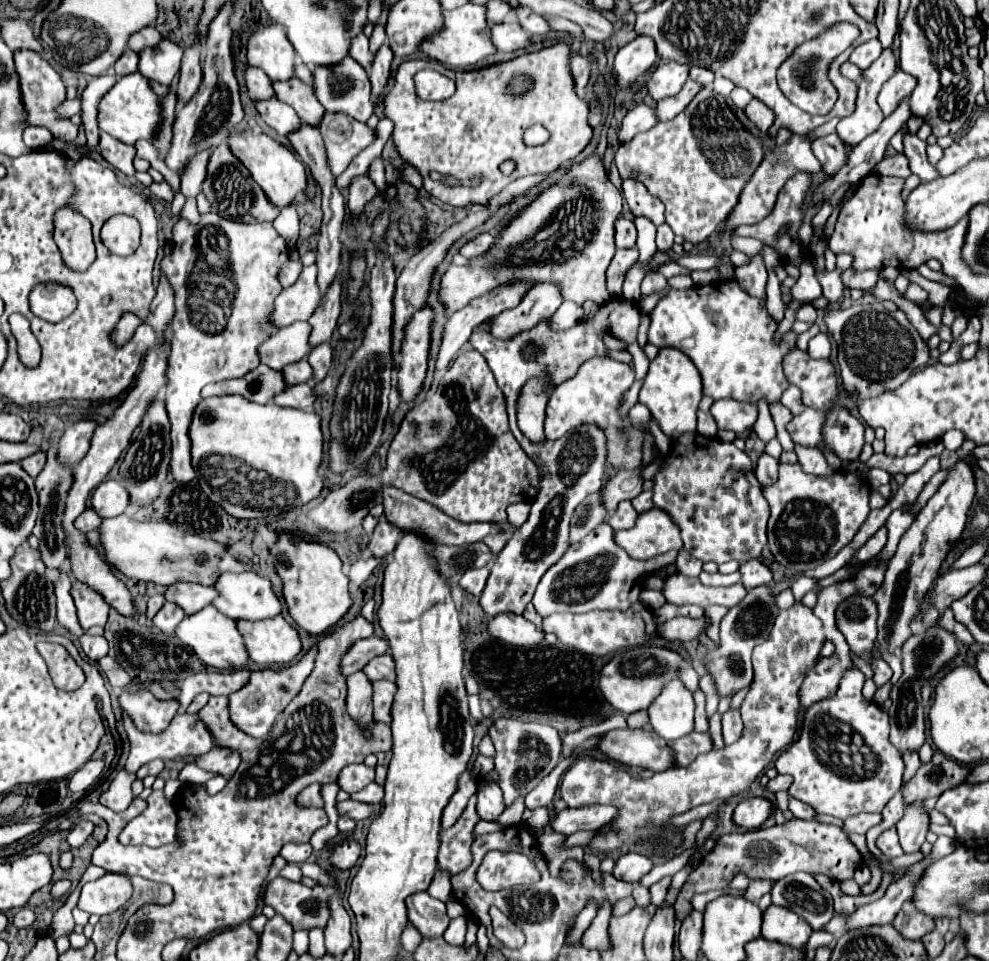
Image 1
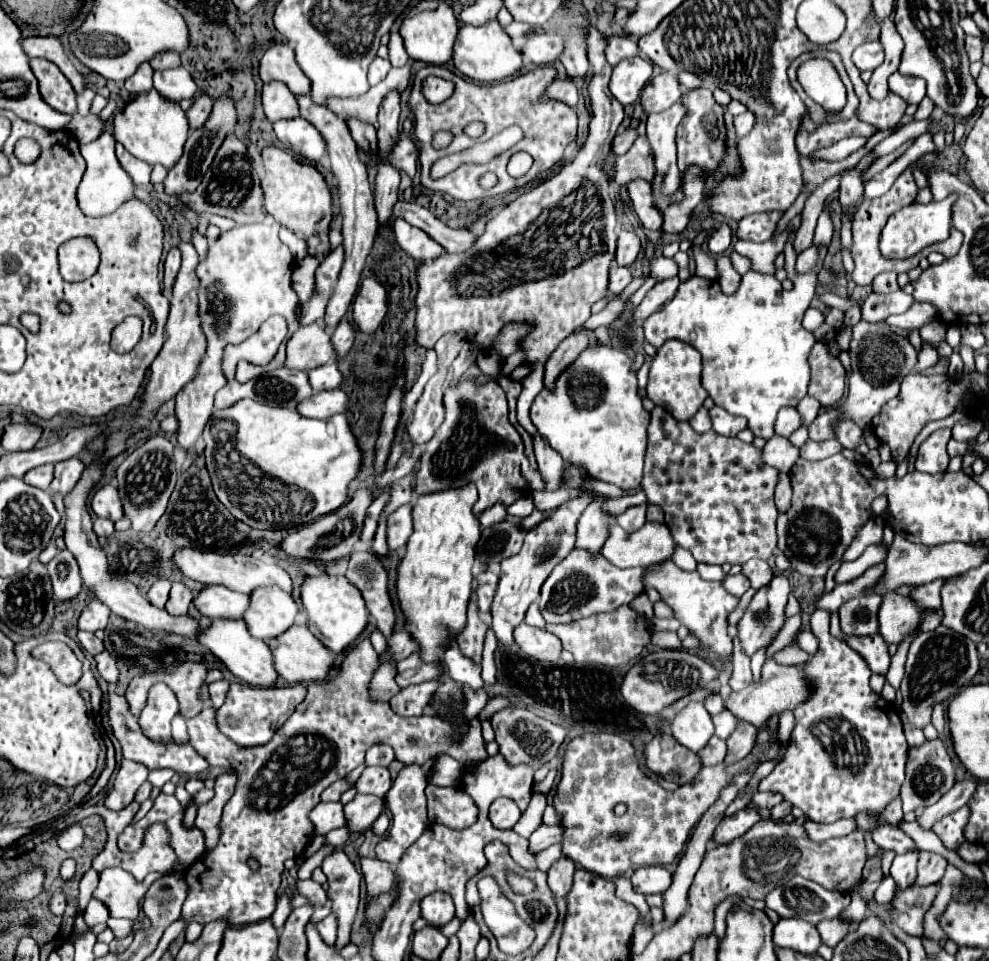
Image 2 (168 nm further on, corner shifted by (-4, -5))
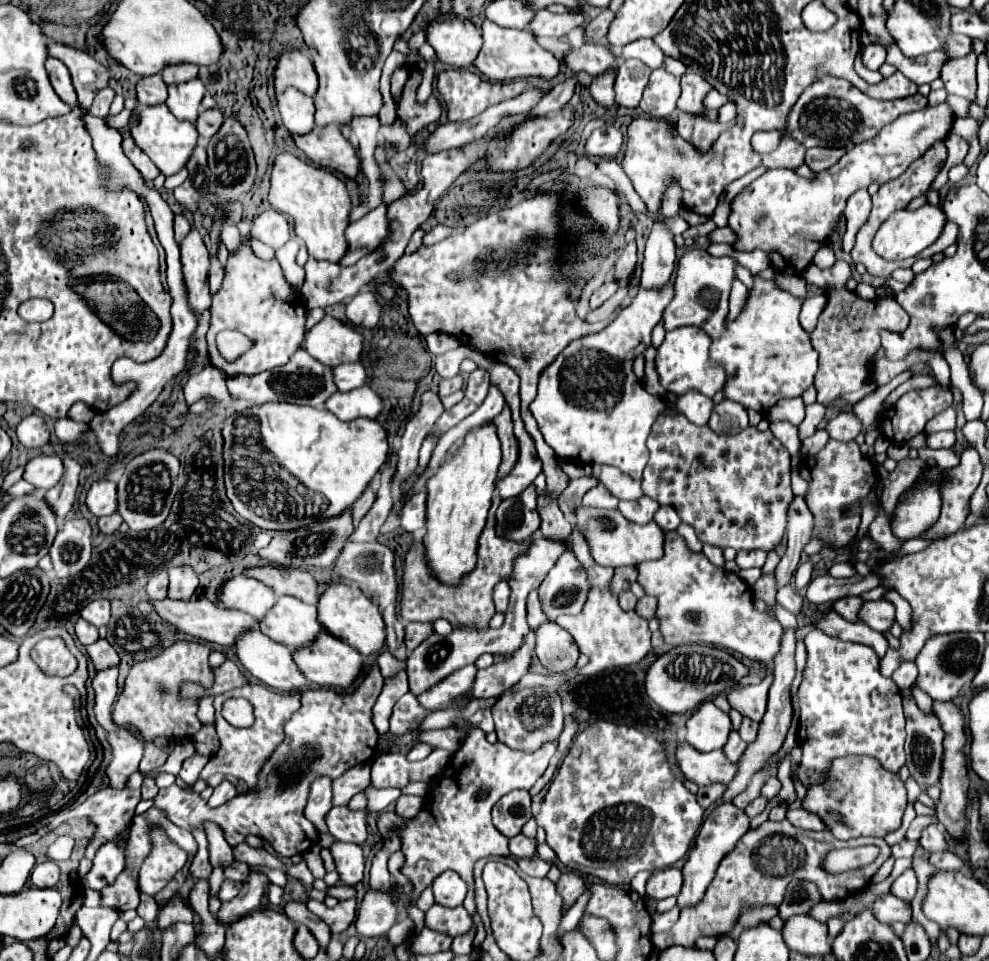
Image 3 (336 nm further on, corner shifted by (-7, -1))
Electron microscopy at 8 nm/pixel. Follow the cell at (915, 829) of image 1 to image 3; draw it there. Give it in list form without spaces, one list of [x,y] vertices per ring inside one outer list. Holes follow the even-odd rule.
[[[906,870],[904,874],[900,874],[900,878],[896,878],[892,882],[892,888],[890,888],[890,894],[894,894],[896,898],[904,900],[904,902],[912,902],[914,894],[916,894],[916,888],[918,888],[918,880],[916,880],[916,874],[914,870]]]

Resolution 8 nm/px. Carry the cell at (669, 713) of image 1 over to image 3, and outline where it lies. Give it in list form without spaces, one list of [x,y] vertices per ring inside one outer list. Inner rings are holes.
[[[712,700],[704,702],[686,724],[686,742],[700,752],[712,752],[724,748],[732,730],[730,716],[714,706]]]

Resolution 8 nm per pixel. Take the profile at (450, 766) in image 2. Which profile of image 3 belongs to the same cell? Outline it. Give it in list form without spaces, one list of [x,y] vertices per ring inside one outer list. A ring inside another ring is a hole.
[[[440,748],[420,762],[410,762],[402,752],[386,752],[372,762],[372,784],[378,788],[404,788],[410,782],[428,782],[446,768],[448,760],[450,752]]]

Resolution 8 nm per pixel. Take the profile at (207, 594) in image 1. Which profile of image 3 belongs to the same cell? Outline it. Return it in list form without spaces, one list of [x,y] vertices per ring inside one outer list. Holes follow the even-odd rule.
[[[240,574],[240,576],[228,580],[218,590],[218,600],[224,606],[230,606],[234,610],[254,614],[254,618],[264,618],[268,614],[268,610],[276,604],[276,594],[270,586]]]

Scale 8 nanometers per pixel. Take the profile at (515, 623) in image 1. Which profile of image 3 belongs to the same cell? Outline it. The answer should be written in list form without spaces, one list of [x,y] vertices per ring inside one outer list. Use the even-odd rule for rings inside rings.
[[[544,622],[536,630],[536,656],[550,672],[566,672],[576,666],[580,656],[570,634],[556,622]]]

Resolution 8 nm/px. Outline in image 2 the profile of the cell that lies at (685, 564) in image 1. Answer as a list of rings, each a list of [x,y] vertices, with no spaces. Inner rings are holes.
[[[697,564],[697,572],[703,580],[721,580],[725,574],[721,572],[721,566],[707,566],[707,564]]]

